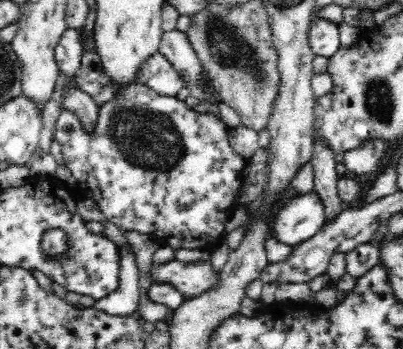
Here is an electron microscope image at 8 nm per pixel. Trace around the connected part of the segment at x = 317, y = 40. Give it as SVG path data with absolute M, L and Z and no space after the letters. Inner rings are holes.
M315 16L309 24L308 43L315 55L334 56L341 47L338 24Z

